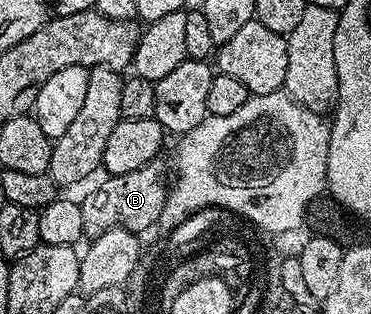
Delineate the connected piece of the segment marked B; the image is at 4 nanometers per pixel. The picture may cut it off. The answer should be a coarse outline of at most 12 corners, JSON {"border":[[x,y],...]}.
{"border":[[158,170],[109,176],[80,197],[83,230],[144,234],[161,218]]}

